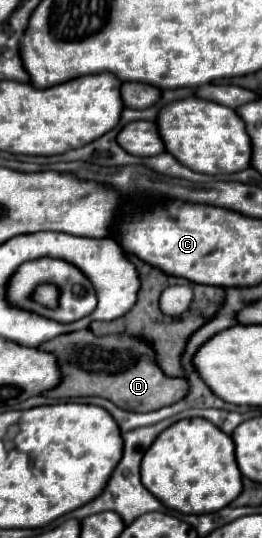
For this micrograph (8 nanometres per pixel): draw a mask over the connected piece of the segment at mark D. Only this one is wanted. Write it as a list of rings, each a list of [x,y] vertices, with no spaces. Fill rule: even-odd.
[[[90,329],[64,333],[46,341],[38,347],[40,351],[52,353],[58,361],[58,371],[62,375],[60,383],[54,389],[44,391],[42,395],[52,399],[68,399],[68,397],[104,397],[114,405],[128,411],[156,411],[166,405],[176,403],[188,391],[188,383],[184,379],[166,377],[154,361],[154,351],[144,339],[138,337],[96,337]],[[82,367],[98,367],[98,369],[82,369]]]

